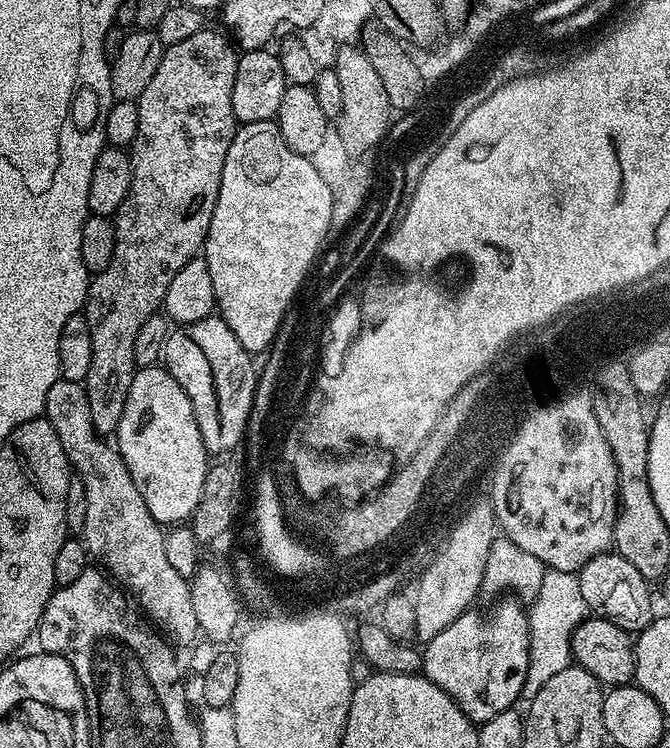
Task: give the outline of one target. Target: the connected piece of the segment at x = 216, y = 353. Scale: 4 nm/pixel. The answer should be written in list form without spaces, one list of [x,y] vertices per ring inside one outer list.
[[[213,314],[208,316],[204,320],[199,320],[193,324],[186,324],[177,327],[175,330],[169,331],[168,341],[164,347],[164,355],[162,357],[163,367],[167,368],[168,372],[173,376],[178,382],[178,386],[182,386],[182,390],[186,390],[186,398],[190,398],[190,406],[194,406],[194,418],[198,422],[198,430],[202,434],[202,442],[204,443],[204,448],[210,454],[228,454],[231,448],[241,447],[242,441],[245,439],[246,433],[248,431],[248,422],[250,419],[250,412],[252,408],[252,403],[254,399],[251,395],[254,393],[252,386],[258,379],[258,368],[257,365],[252,365],[253,357],[250,353],[245,350],[242,346],[242,342],[238,342],[238,338],[234,338],[234,330],[230,330],[230,326],[226,326],[226,322],[221,320],[219,315]]]

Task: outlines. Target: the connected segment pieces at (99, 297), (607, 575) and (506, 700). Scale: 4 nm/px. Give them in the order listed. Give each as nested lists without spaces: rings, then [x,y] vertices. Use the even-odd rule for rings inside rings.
[[[205,30],[190,34],[190,38],[177,44],[167,45],[162,62],[158,62],[158,70],[154,70],[154,78],[150,78],[146,90],[142,90],[136,101],[138,134],[130,145],[132,181],[114,217],[114,254],[110,266],[91,277],[82,309],[90,326],[92,343],[90,374],[82,383],[86,398],[90,398],[93,418],[99,417],[100,412],[118,414],[126,407],[126,394],[130,394],[130,382],[134,382],[134,374],[138,371],[134,362],[134,338],[138,330],[142,330],[142,322],[161,311],[170,278],[174,278],[186,262],[201,255],[210,230],[210,218],[222,186],[226,150],[230,150],[230,142],[238,127],[230,94],[234,94],[234,74],[240,56],[235,43],[220,32]]]
[[[609,550],[600,556],[595,556],[590,562],[586,562],[586,566],[580,569],[578,575],[582,586],[582,598],[586,598],[586,606],[593,617],[614,622],[614,626],[633,634],[643,632],[652,623],[654,611],[652,612],[652,592],[648,589],[651,588],[649,581],[644,580],[642,574],[638,574],[638,570],[634,570],[634,566],[626,562],[626,558]]]
[[[500,598],[496,605],[493,606],[492,612],[476,612],[477,610],[469,610],[463,612],[454,622],[450,622],[450,626],[446,626],[446,630],[442,630],[442,634],[435,636],[433,640],[427,641],[422,648],[422,675],[430,682],[434,682],[434,686],[438,686],[442,690],[446,690],[446,694],[450,694],[450,698],[457,706],[462,709],[468,717],[472,719],[472,723],[479,726],[485,724],[490,718],[494,718],[494,714],[502,714],[508,708],[513,707],[523,690],[524,684],[529,683],[528,678],[528,647],[530,646],[530,638],[528,637],[528,612],[525,605],[516,598]]]

